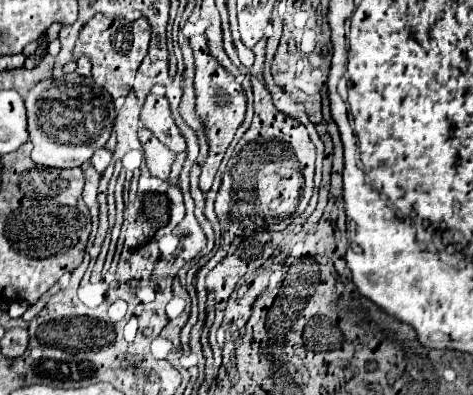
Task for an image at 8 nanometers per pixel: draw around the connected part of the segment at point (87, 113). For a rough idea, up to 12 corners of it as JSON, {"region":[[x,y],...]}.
{"region":[[69,73],[25,107],[33,163],[81,167],[115,125],[111,95]]}

